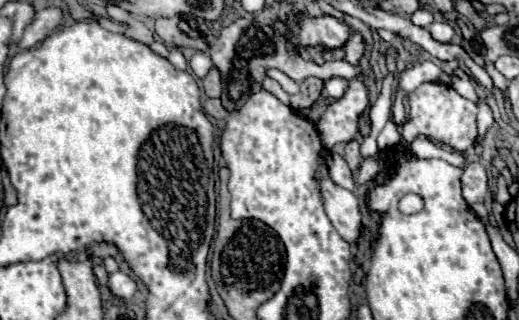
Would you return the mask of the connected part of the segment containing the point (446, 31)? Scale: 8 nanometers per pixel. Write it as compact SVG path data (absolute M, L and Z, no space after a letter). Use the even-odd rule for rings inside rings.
M432 22L430 26L428 26L428 30L432 32L432 36L436 38L436 40L440 40L440 42L450 42L452 38L454 38L454 28L448 24L448 22Z

